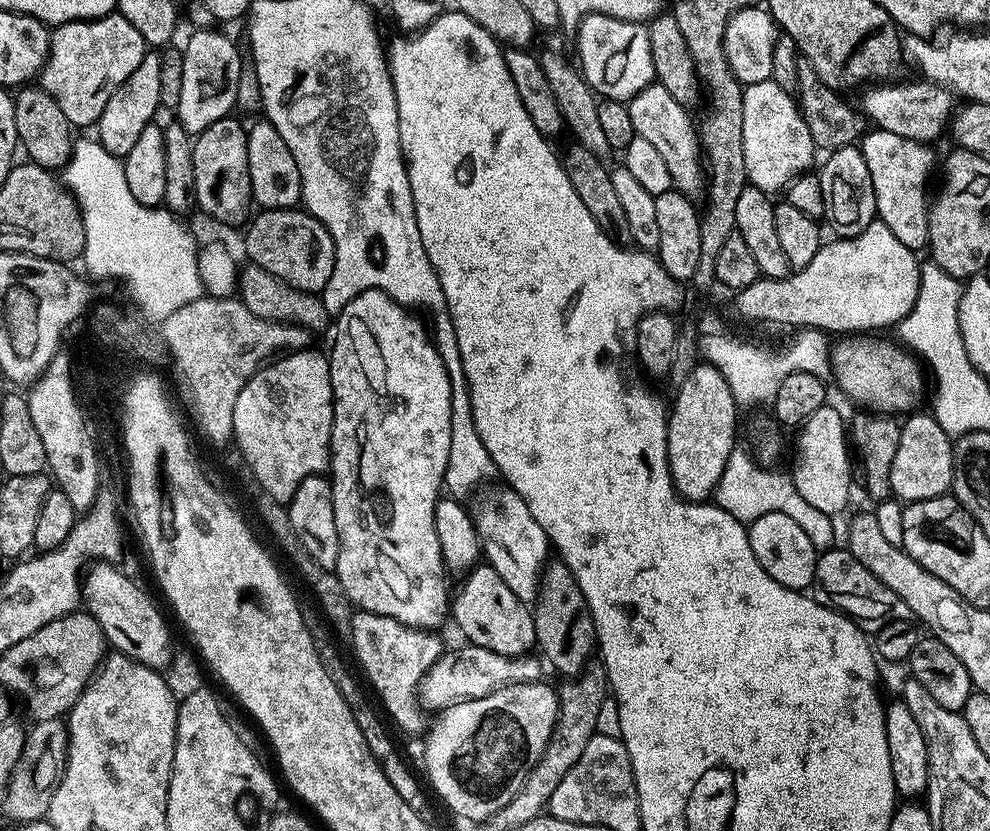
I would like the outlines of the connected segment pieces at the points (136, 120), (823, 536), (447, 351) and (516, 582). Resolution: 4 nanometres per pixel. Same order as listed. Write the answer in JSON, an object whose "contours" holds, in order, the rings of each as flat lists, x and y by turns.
{"contours":[[[156,50,145,51,142,62,114,94,110,94,110,102,106,102,106,110,102,110,100,119,94,125,95,139,99,140,102,147,110,154,121,158,128,156,142,135,142,130,157,119,156,111,161,111,159,91,161,89,161,71,159,69,161,53]],[[737,446,732,449,732,459,726,462,724,476,716,487,714,496,719,507,726,509,733,518,741,522,762,518,762,514,781,512,794,518,794,522,798,522,798,526,806,530,806,538,812,540,815,548,827,550,833,547,835,540,832,539,836,536,836,528,832,525,833,517,822,514,822,510,814,510,810,502,806,502,806,498,796,492,796,487,791,484,787,475,781,476,776,472,778,470,773,471,771,467,762,466,751,451,743,452,742,448]],[[440,310,440,313,436,316,434,343,442,362,446,366,450,386,452,387,452,393,450,394,450,458,444,475,444,488,447,491,452,491,449,493,453,497,465,498,464,496,468,495,468,497,471,497,477,491,476,484,480,484,483,480,488,480,491,476,494,476,494,469,490,454,486,454,486,446,482,446,482,438,478,438,478,430,474,426,466,374,462,370,462,358,458,354,458,342,454,334,452,318,447,311]],[[499,487,481,491,470,504,472,520,480,535,480,550,486,563,498,570,498,578,502,578,518,598,532,602,540,594,540,580,550,560,550,541,524,499,510,487]]]}

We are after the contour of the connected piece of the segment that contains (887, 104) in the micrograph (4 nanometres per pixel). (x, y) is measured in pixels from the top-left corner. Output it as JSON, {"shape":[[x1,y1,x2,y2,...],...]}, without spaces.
{"shape":[[876,82,863,89,864,97,861,98,858,108,869,121,873,120,876,128,886,130,890,134,902,134,902,138,916,140,920,144,928,144,936,140,940,135,945,135,950,121,954,115,953,93,947,88,931,82,919,82,920,84,896,84,897,82]]}

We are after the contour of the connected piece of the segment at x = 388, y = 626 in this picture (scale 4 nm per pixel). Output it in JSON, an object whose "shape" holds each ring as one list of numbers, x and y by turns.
{"shape":[[356,614,352,618,353,636,350,648,356,651,356,660,364,667,368,680,374,691,380,695,386,711,392,720,404,732,416,736,425,731,425,709,418,697,422,678,430,670,440,656,446,651,446,645,439,640,437,633,422,628,411,628,394,618]]}

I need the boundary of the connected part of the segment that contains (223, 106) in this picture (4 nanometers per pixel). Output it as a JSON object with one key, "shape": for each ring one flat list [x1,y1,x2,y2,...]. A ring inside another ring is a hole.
{"shape":[[197,31,188,40,188,45,183,45,184,53,182,73,182,94,178,107,178,122,187,132,198,134,206,130,220,117,229,115,236,104,236,75,240,72,240,64,236,61,236,44,228,36,219,36,219,31]]}

